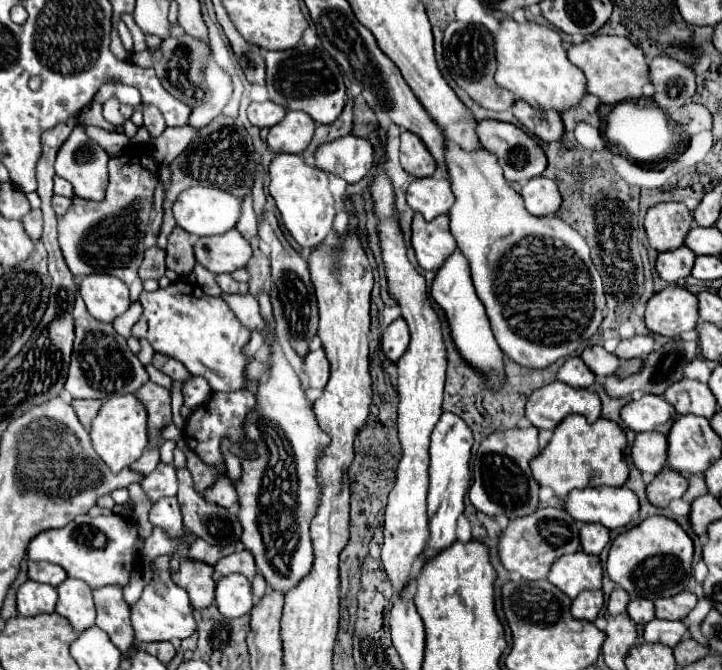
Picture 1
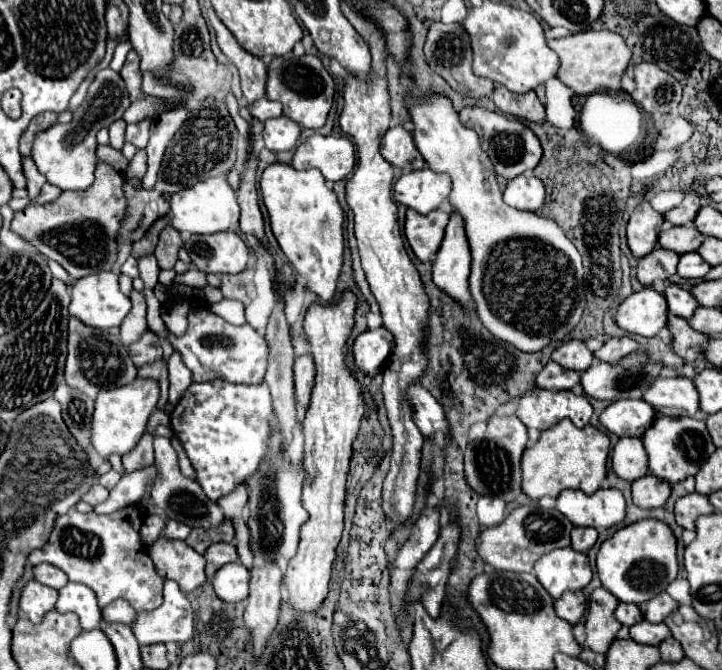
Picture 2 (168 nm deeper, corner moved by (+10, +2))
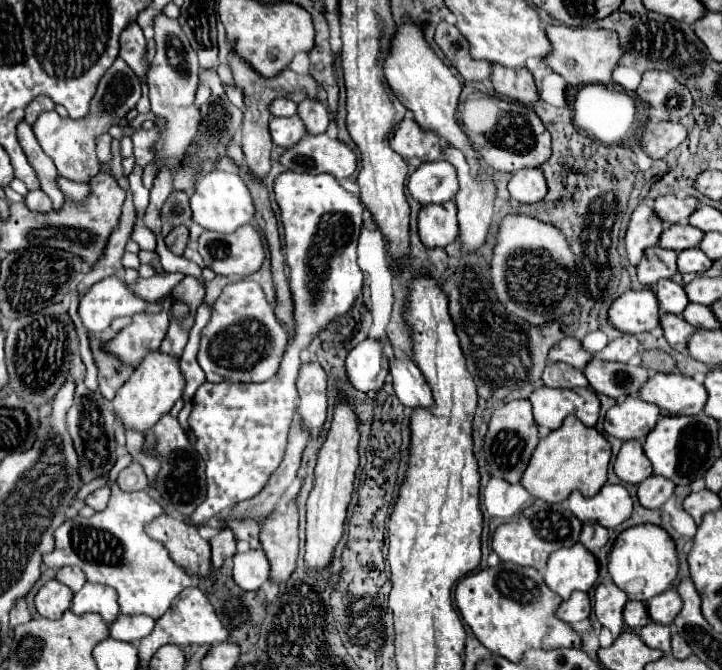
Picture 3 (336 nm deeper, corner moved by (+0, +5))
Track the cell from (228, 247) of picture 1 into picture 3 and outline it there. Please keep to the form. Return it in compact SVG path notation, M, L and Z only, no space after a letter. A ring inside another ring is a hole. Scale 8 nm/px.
M241 226L231 234L221 234L221 232L203 232L199 238L199 254L203 256L203 262L207 268L211 268L215 274L231 276L231 278L245 278L257 272L265 260L265 250L263 250L263 240L259 232L253 226Z

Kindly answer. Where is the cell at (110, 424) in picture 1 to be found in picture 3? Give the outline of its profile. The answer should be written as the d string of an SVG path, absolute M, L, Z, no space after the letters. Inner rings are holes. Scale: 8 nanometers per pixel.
M149 352L143 362L135 368L133 376L117 390L117 396L113 398L113 410L115 416L121 420L125 430L135 430L145 434L147 428L153 428L163 414L167 414L173 404L183 394L183 374L179 370L179 360L171 358L163 352Z

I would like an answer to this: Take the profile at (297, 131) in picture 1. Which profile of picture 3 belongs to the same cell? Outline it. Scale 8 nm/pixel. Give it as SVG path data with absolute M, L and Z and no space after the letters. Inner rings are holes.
M299 116L271 118L269 120L269 130L271 130L273 142L277 146L283 146L283 148L295 146L307 134L307 130L303 128L303 122L301 122Z

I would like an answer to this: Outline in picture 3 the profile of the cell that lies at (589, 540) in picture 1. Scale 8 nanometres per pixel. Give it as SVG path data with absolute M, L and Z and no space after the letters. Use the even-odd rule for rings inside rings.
M585 524L583 532L581 532L581 542L587 550L595 550L595 548L603 548L607 544L607 528L599 526L599 524Z

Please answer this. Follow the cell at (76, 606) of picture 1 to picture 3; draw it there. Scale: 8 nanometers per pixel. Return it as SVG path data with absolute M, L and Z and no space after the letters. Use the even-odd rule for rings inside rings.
M87 582L79 592L75 592L71 610L75 614L97 612L103 618L103 622L111 624L117 618L117 614L119 614L117 592L111 586Z

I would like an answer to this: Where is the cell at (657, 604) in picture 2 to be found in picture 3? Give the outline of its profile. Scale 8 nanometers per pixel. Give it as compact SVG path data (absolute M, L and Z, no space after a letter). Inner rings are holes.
M669 588L667 592L651 598L647 602L647 610L649 610L649 616L653 622L657 624L673 624L675 616L679 614L679 608L681 608L681 600L679 600L679 594L675 588Z

